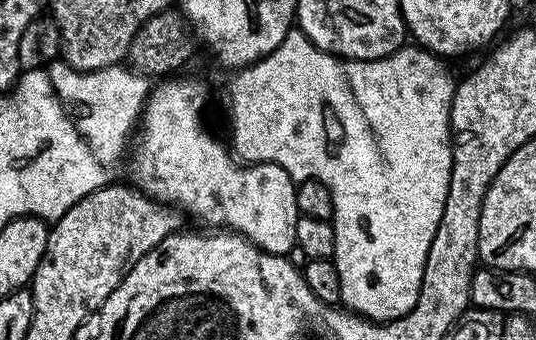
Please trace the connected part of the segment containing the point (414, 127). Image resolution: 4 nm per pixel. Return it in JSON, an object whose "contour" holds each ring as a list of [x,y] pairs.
{"contour":[[[294,27],[288,35],[256,65],[248,66],[236,74],[229,85],[229,117],[237,121],[237,134],[233,141],[237,144],[236,156],[245,163],[268,163],[283,167],[294,183],[303,181],[321,181],[331,191],[333,200],[332,226],[335,231],[335,251],[332,255],[333,266],[339,271],[341,299],[346,310],[352,311],[368,320],[378,323],[393,321],[407,315],[419,299],[423,283],[423,267],[427,263],[427,251],[431,239],[435,239],[435,227],[439,227],[439,218],[443,215],[443,203],[447,203],[447,183],[451,179],[451,159],[453,147],[449,116],[453,106],[453,96],[457,90],[455,77],[445,70],[446,62],[438,54],[430,53],[420,47],[402,47],[389,57],[380,57],[374,61],[351,61],[343,57],[334,57],[307,40],[300,28]]]}

